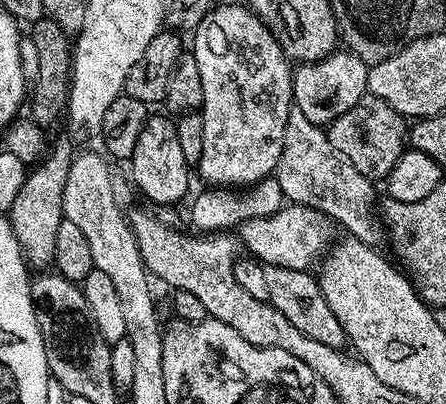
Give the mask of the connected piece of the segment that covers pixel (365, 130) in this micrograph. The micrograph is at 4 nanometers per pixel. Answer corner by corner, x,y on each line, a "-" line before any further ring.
368,94
357,102
357,106
353,106
353,110
345,110
341,118
333,121
326,133
337,154
357,166
357,170
361,170
361,174
368,176
371,181
379,182
391,173
393,166
403,157
409,140
409,124
400,112
393,110
393,106

